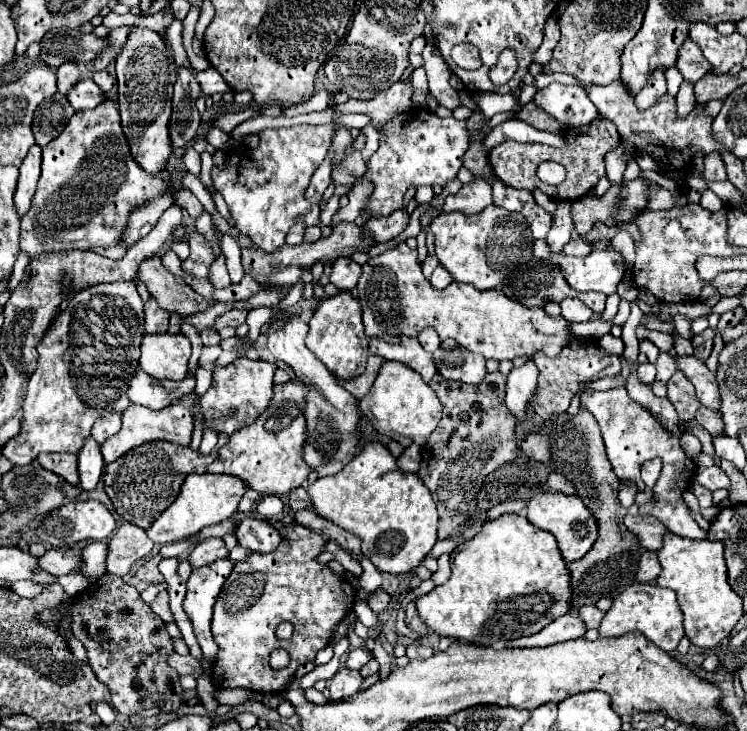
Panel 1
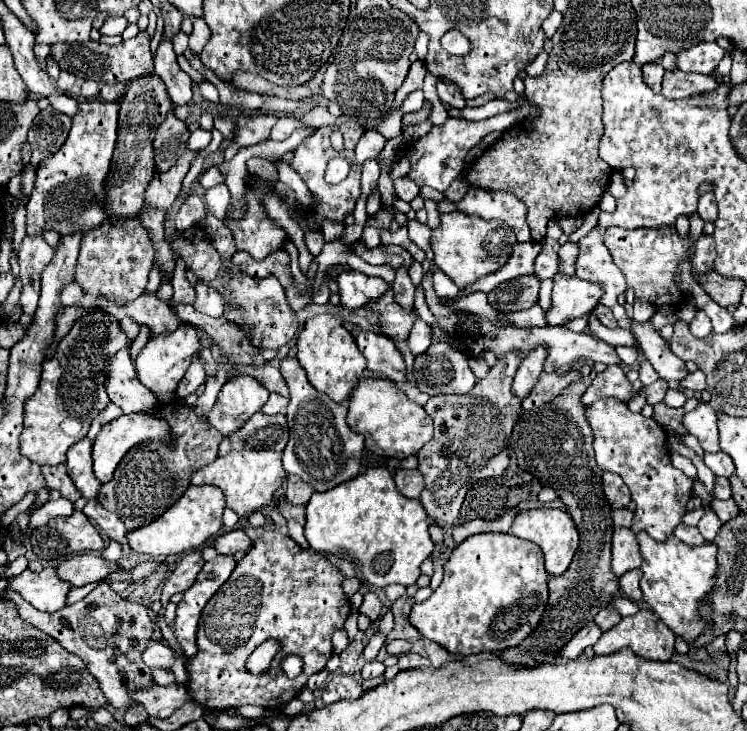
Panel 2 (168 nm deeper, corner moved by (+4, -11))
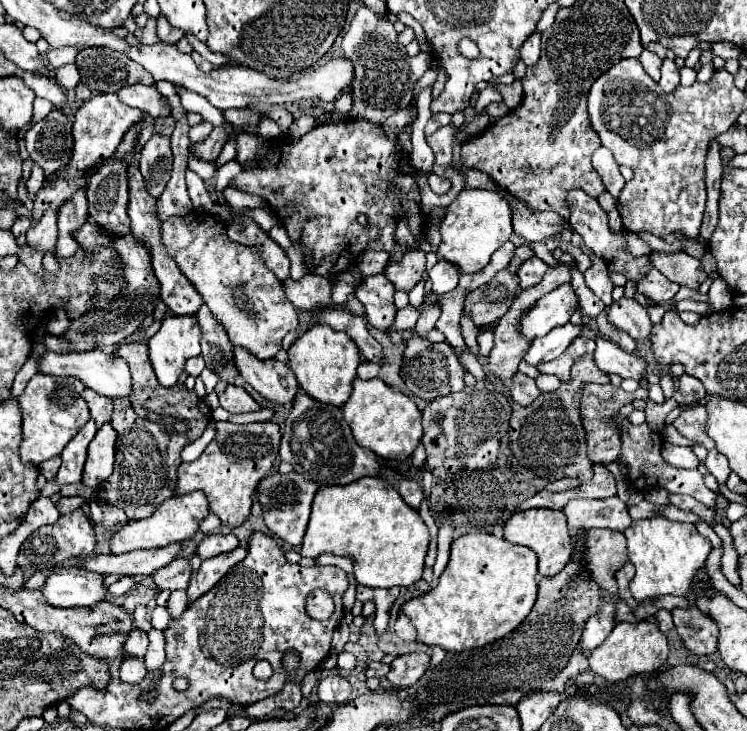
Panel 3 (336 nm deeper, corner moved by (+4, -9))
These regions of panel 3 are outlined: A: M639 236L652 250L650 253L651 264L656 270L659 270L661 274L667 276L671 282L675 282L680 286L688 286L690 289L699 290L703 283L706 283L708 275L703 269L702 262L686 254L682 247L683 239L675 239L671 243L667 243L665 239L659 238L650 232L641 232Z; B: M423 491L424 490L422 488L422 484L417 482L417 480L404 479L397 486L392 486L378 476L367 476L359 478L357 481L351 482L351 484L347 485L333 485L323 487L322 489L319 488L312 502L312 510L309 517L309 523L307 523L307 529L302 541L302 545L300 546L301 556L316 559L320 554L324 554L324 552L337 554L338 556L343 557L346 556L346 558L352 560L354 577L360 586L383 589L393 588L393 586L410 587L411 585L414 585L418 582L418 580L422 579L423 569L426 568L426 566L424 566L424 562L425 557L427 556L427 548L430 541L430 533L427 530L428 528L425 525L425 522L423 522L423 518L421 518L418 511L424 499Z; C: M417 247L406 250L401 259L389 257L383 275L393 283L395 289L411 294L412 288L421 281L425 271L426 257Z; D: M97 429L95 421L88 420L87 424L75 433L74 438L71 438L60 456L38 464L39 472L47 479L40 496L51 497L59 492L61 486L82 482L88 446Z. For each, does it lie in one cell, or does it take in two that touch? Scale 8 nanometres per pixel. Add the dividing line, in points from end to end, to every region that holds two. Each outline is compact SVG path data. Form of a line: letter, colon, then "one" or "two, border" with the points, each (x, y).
A: two, border (652, 251), (657, 250), (667, 253), (682, 251)
B: two, border (397, 486), (397, 491), (402, 499), (412, 508), (417, 509)
C: one
D: two, border (60, 456), (61, 462), (55, 476), (47, 481)

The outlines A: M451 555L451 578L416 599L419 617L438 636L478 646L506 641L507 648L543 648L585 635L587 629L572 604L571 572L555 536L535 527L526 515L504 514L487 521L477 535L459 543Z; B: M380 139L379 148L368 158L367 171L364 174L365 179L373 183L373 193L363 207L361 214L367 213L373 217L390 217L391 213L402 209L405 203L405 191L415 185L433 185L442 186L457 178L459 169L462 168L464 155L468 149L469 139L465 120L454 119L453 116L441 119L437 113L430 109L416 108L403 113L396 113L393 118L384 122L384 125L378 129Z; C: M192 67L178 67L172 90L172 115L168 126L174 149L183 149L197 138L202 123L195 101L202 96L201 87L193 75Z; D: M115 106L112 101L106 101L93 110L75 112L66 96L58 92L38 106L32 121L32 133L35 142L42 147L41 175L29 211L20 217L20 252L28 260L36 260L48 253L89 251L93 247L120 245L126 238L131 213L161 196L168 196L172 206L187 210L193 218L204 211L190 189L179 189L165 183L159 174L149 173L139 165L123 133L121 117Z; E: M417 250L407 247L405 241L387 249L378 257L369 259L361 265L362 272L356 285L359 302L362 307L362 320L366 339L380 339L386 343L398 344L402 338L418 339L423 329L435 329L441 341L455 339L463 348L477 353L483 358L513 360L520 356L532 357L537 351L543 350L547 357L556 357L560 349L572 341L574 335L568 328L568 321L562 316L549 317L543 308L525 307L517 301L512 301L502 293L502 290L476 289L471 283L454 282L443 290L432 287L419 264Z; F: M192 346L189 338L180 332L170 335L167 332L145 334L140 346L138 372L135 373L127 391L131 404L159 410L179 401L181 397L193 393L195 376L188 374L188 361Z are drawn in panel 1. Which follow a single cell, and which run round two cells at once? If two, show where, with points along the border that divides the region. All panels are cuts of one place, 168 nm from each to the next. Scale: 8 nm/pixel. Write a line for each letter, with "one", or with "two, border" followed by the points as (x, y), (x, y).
A: two, border (576, 611), (551, 620), (535, 634), (512, 638), (507, 642)
B: one
C: one
D: two, border (75, 112), (63, 125), (60, 132), (42, 147)
E: one
F: two, border (140, 369), (158, 380), (180, 380), (188, 375)

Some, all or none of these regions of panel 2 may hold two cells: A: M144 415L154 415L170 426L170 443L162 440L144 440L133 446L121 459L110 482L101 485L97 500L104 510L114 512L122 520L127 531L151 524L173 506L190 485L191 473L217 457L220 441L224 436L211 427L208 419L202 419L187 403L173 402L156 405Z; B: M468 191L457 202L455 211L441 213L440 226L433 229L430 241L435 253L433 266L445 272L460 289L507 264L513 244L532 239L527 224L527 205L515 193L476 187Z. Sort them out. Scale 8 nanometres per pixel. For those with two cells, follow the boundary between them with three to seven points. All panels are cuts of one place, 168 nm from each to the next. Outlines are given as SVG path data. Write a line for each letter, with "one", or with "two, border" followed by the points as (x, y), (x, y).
A: one
B: two, border (457, 209), (466, 213), (477, 213), (486, 219), (494, 218), (505, 222), (518, 241)

